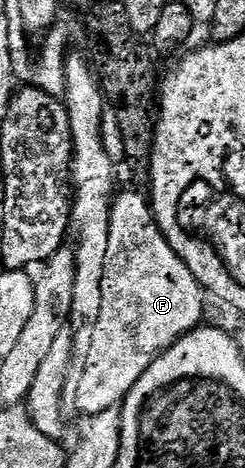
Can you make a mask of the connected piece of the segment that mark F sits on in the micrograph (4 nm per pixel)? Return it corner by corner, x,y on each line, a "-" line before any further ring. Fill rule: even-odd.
125,190
112,199
109,232
101,286
101,310
93,330
85,374
77,391
76,411
85,413
85,416
97,415
120,405
154,359
183,335
196,329
204,319
205,292
160,232
144,193
141,195

